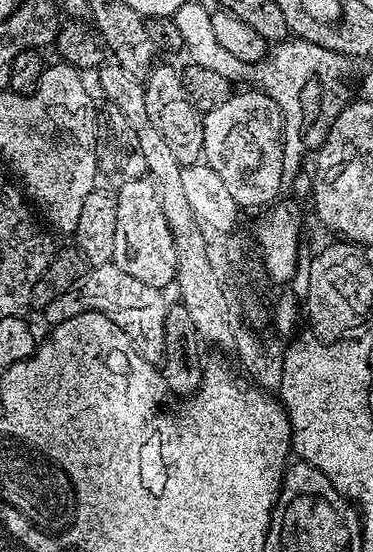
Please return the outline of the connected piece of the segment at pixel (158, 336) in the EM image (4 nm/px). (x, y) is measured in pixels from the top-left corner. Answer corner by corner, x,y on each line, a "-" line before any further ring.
103,264
101,268
92,268
75,290
67,292
61,300
50,302
42,310
42,316
49,320
49,325
55,326
83,312
101,312
124,331
142,358
160,362
164,358
164,319
168,309
164,295
161,289
130,278
130,274
118,270
115,264

